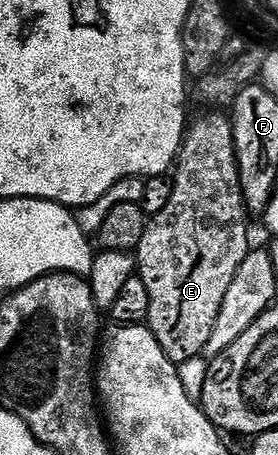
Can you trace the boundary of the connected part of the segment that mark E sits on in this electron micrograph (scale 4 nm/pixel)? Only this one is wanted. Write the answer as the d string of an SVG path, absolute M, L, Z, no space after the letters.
M224 113L212 114L216 115L200 115L187 124L178 152L176 176L170 179L170 199L160 213L147 220L142 241L134 252L139 277L146 281L146 290L150 293L146 326L154 333L158 345L162 345L166 357L177 365L204 355L204 343L210 341L210 329L214 328L226 289L250 250L250 213L244 205L236 146L232 140L232 120Z

